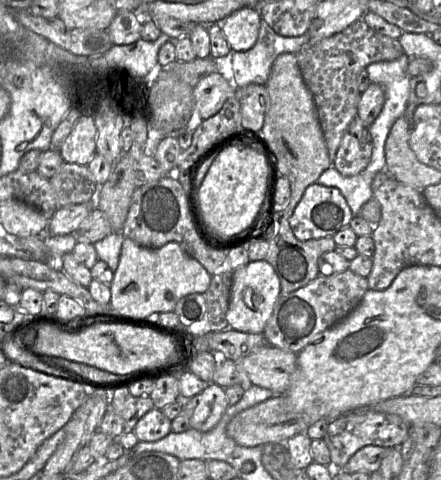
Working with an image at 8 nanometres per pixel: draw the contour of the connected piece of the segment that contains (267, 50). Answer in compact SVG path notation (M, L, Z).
M262 19L255 45L247 51L235 51L232 53L234 86L236 88L243 88L251 83L266 85L273 62L277 56L282 53L296 54L304 44L309 42L309 40L310 38L307 33L297 37L281 36Z

